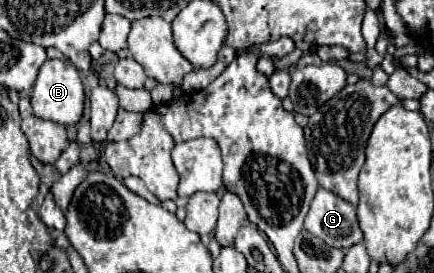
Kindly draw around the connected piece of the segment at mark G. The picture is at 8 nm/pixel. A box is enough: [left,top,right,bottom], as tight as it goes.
[304,187,364,249]

